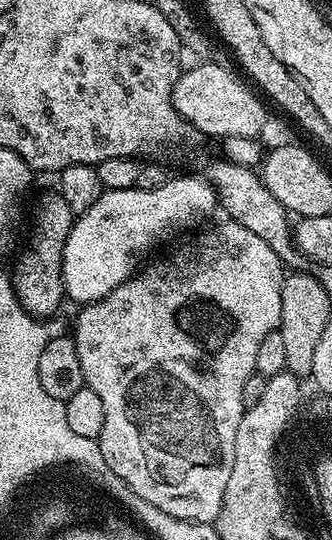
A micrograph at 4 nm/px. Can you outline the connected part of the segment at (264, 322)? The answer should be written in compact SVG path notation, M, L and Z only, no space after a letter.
M234 222L226 223L193 237L188 244L181 245L176 252L153 261L151 265L148 263L105 298L82 305L78 309L79 317L75 320L75 332L73 331L77 358L81 358L83 383L91 388L93 394L97 394L97 398L101 398L101 403L105 405L105 426L98 441L106 471L111 471L120 480L118 483L130 488L134 496L141 497L145 502L153 502L157 510L165 510L165 514L173 518L192 520L194 524L211 524L219 516L225 488L229 486L229 474L233 474L233 442L237 442L237 426L241 426L245 411L241 389L245 382L255 375L257 350L265 334L276 331L281 322L281 286L285 275L283 261L277 254L273 254L269 242L265 242L265 238L257 238L253 230L245 230L245 226Z

